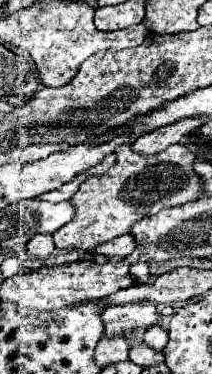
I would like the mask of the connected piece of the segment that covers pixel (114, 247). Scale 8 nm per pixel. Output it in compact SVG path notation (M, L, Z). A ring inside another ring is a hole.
M127 233L127 235L121 235L121 237L113 239L113 241L107 241L107 243L97 245L97 247L93 249L93 255L105 255L105 257L117 255L117 257L123 259L123 257L127 257L127 255L133 251L133 245L135 245L135 241L133 241L133 237L129 237L129 233Z

